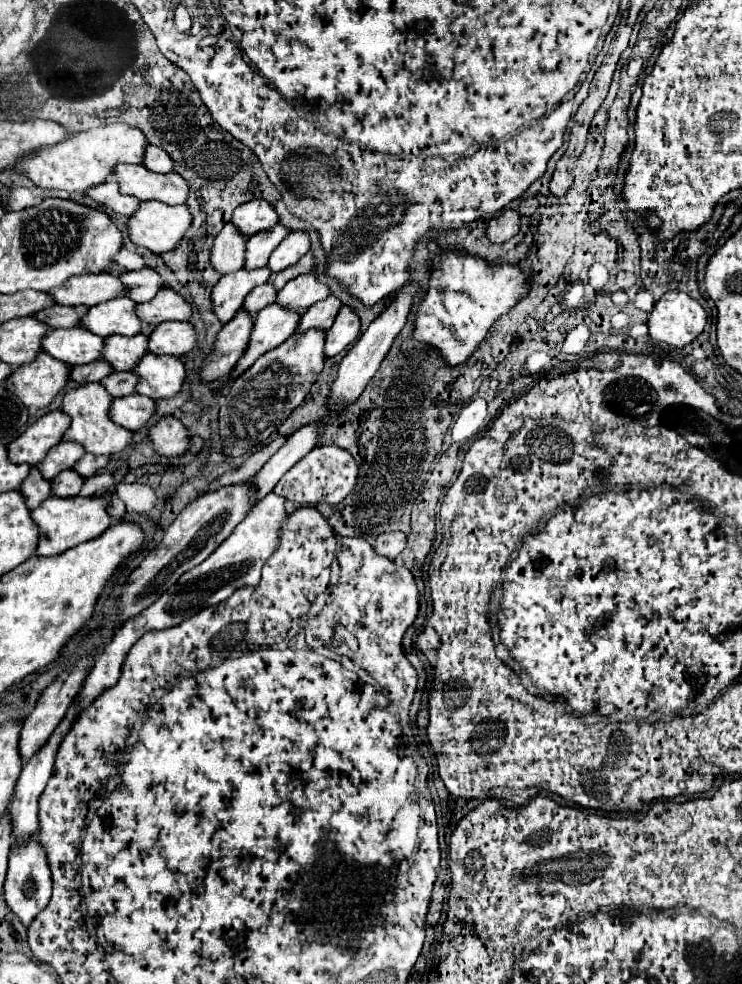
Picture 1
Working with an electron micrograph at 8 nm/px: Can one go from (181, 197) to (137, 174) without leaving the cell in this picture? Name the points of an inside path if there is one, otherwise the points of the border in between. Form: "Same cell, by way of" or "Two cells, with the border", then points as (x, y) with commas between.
Same cell, by way of (157, 192)

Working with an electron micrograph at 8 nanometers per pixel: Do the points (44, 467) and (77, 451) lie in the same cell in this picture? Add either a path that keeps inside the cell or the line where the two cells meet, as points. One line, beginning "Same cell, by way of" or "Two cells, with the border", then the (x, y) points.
Same cell, by way of (51, 467)

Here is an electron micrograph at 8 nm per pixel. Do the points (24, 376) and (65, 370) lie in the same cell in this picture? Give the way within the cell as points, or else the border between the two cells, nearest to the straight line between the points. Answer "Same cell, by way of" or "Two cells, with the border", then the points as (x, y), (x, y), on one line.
Same cell, by way of (48, 384)

